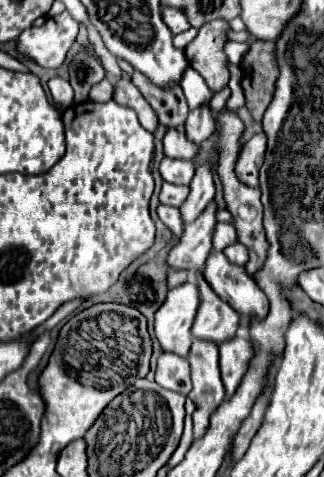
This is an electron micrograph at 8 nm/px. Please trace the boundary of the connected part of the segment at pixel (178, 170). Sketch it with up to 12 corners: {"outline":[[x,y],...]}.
{"outline":[[165,158],[159,172],[165,182],[189,184],[191,160]]}

